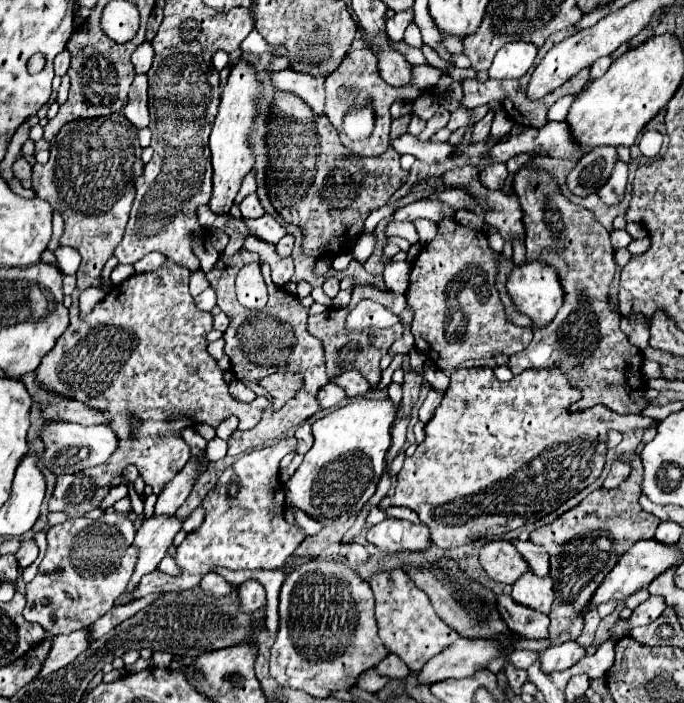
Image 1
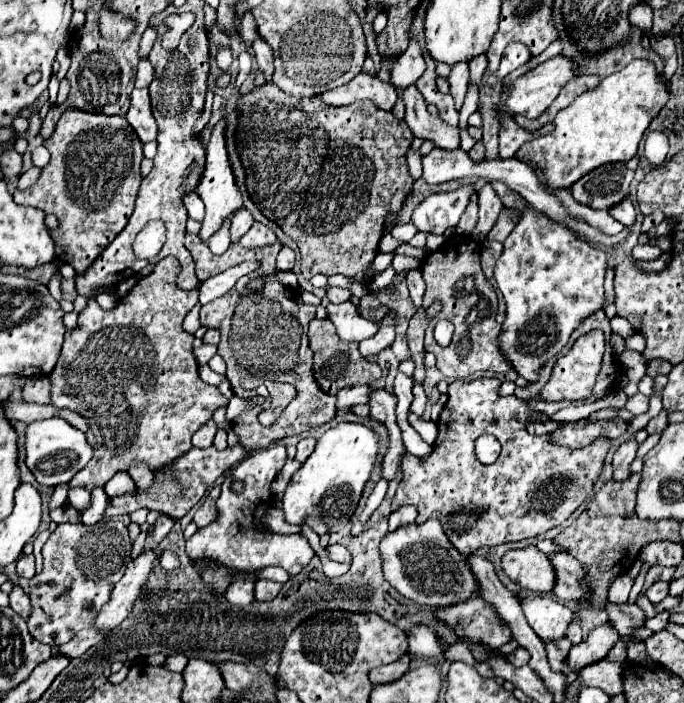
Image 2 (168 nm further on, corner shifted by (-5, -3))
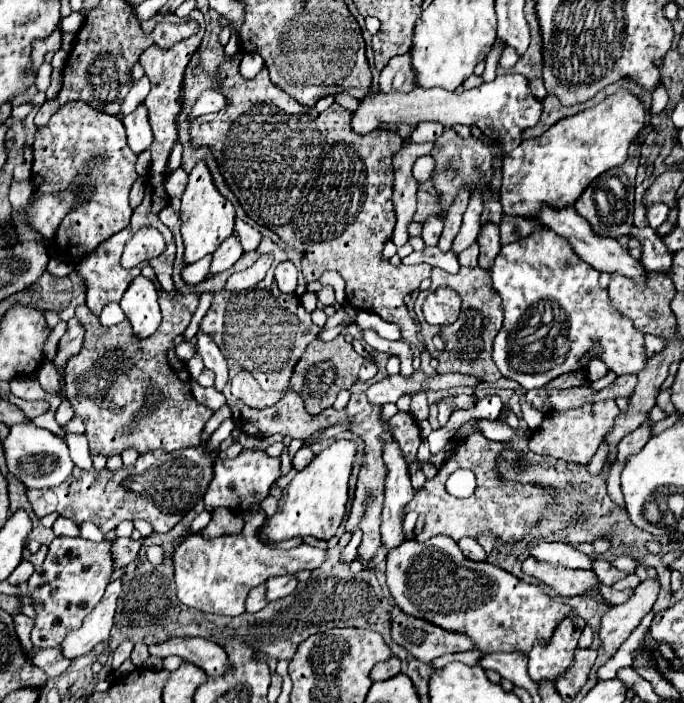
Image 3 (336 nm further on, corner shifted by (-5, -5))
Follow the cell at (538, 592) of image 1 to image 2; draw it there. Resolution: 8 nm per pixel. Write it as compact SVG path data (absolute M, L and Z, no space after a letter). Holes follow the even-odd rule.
M536 595L536 597L524 597L520 601L522 611L528 619L528 625L534 629L534 633L542 639L558 639L566 633L568 623L572 621L570 607L558 603L550 595Z

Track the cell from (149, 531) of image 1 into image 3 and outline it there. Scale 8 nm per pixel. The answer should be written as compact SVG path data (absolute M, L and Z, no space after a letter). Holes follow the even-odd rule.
M114 581L106 587L104 597L94 607L94 611L84 619L84 623L68 633L64 637L64 643L60 643L60 653L66 659L78 659L92 651L98 643L106 641L110 635L110 629L114 625L114 613L116 613L116 601L122 589L122 581Z

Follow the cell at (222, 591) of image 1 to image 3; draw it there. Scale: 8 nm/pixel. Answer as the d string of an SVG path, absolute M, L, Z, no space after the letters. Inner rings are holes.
M264 585L254 587L254 589L250 591L248 599L246 599L246 611L248 611L248 613L258 613L258 611L262 611L266 605L268 605L266 587L264 587Z

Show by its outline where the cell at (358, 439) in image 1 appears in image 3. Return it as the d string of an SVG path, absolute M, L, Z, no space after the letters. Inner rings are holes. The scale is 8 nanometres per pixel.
M336 441L328 445L312 463L296 473L296 477L282 489L282 499L278 501L276 515L270 517L268 525L260 527L262 543L280 543L292 537L316 537L330 539L336 535L336 529L342 523L346 501L348 501L348 479L356 455L356 445L352 441Z

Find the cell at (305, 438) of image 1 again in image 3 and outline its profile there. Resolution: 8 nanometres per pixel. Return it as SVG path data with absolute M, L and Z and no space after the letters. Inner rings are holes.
M304 445L296 455L294 455L294 459L292 459L292 467L296 469L296 471L302 471L310 461L314 459L314 453L312 453L312 449L308 447L308 445Z

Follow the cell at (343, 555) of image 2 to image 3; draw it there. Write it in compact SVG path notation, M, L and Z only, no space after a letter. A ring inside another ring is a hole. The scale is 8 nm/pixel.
M254 503L252 509L244 511L244 529L238 535L222 535L216 539L204 539L192 535L180 545L174 553L174 581L176 597L182 605L200 609L204 613L236 617L246 611L244 601L248 591L256 585L262 585L268 577L296 573L302 569L316 569L326 559L326 551L302 543L296 549L270 549L258 541L256 533L266 519L260 503Z

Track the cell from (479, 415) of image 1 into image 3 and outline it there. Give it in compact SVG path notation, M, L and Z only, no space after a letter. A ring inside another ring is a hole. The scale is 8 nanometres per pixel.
M474 433L464 441L456 441L454 457L442 465L434 479L426 481L426 487L422 491L416 491L416 497L406 507L406 511L416 509L420 513L414 529L418 541L424 543L436 535L448 535L450 539L458 541L462 537L476 537L478 533L492 531L498 539L502 539L502 543L514 543L534 529L546 503L552 501L552 493L544 493L542 487L534 485L516 485L502 481L496 475L496 457L504 447L506 443L488 441L480 433ZM456 469L470 469L476 475L476 491L468 499L456 499L444 489L446 479Z

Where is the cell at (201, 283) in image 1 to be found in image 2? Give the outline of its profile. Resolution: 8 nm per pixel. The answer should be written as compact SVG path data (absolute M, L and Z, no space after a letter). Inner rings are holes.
M252 261L252 263L240 263L240 265L236 265L236 267L228 269L228 271L224 271L224 273L218 273L218 275L206 279L206 281L200 283L200 287L198 287L200 303L206 305L206 303L218 299L218 297L224 295L242 275L252 273L256 267L258 267L256 261Z

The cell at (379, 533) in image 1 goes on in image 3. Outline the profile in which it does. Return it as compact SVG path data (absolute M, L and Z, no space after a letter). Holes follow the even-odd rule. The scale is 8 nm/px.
M446 535L424 543L404 541L388 553L386 561L386 585L404 613L468 635L474 649L482 653L520 651L528 655L536 643L546 643L552 637L560 619L574 611L546 595L538 585L530 585L492 563L466 559L456 541Z

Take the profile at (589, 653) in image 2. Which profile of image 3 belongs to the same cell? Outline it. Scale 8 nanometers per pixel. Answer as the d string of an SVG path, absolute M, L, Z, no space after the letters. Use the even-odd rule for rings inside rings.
M646 579L634 589L632 597L626 603L608 609L600 625L600 641L604 655L612 657L618 651L618 647L628 639L628 635L640 625L642 617L650 613L654 601L658 599L658 593L660 581Z

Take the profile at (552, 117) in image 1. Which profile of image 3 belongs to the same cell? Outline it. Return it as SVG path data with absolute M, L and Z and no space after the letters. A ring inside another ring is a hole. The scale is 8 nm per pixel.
M544 227L542 231L520 239L516 243L504 245L494 261L492 267L492 281L494 281L494 289L500 293L502 297L502 305L504 305L504 325L502 331L496 335L494 339L494 363L498 365L502 377L506 379L514 379L516 383L520 383L524 389L538 389L546 383L550 383L552 379L572 373L572 371L580 371L586 365L582 363L582 357L590 355L590 359L600 359L606 363L606 367L610 371L614 371L616 375L638 375L640 369L644 369L644 363L648 363L648 355L646 355L646 347L644 347L644 335L640 331L634 329L632 321L624 315L620 315L608 297L608 291L600 287L598 283L600 273L590 267L588 263L584 263L574 251L572 245L568 243L568 239L556 235L552 229ZM540 301L540 309L534 309ZM550 309L550 317L544 315ZM540 313L540 317L536 319L534 315Z

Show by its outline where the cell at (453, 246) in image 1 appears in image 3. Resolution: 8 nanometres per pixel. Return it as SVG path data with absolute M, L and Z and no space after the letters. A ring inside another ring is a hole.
M460 267L460 271L456 275L450 275L450 273L444 273L440 269L434 269L432 271L432 285L428 291L420 291L414 311L418 315L420 333L424 337L424 343L428 347L428 351L432 353L432 357L438 359L438 367L436 367L438 373L448 373L448 371L470 373L482 381L498 381L502 377L498 367L492 363L492 341L502 327L502 299L492 289L492 281L490 281L490 275L486 271L482 271L480 267ZM440 285L446 285L446 287L458 291L462 297L460 317L448 327L428 325L424 321L424 315L422 315L422 303L424 303L426 295L432 293ZM434 335L440 335L444 339L444 351L438 351L434 347L434 343L432 343Z

